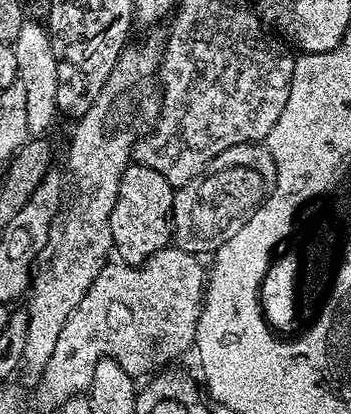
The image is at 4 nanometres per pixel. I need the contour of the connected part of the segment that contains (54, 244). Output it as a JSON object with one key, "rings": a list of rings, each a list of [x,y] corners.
{"rings":[[[160,37],[149,38],[137,47],[133,47],[133,44],[126,45],[115,68],[111,68],[111,76],[107,76],[107,84],[103,84],[103,92],[99,92],[99,100],[95,100],[95,104],[87,108],[83,117],[76,119],[74,126],[77,127],[69,142],[69,178],[67,174],[64,197],[50,224],[49,239],[37,258],[32,272],[32,285],[27,291],[29,327],[23,362],[34,372],[40,372],[48,366],[51,352],[55,352],[55,340],[59,332],[63,332],[63,324],[67,324],[67,316],[71,316],[71,312],[79,308],[79,302],[87,296],[91,284],[95,284],[95,278],[107,264],[108,258],[105,257],[113,250],[109,221],[119,192],[119,180],[125,169],[131,165],[133,146],[137,139],[146,137],[156,127],[157,118],[161,115],[161,92],[157,77],[161,68],[162,49]]]}

